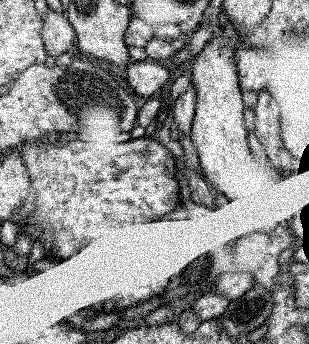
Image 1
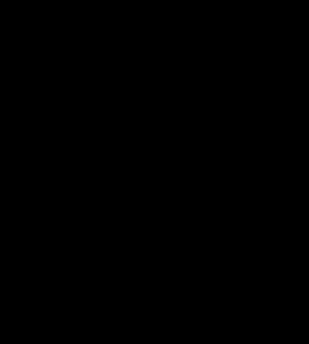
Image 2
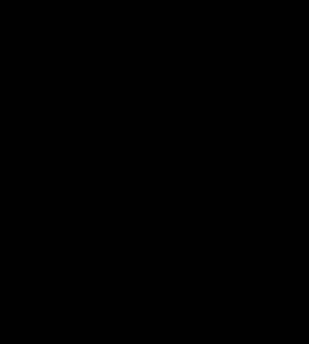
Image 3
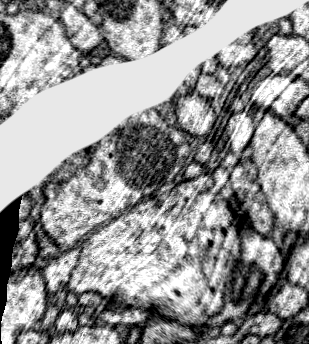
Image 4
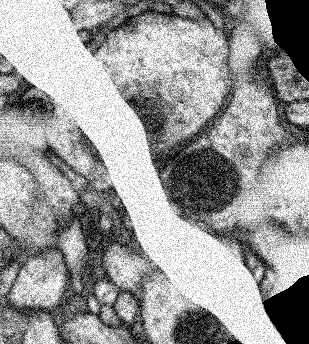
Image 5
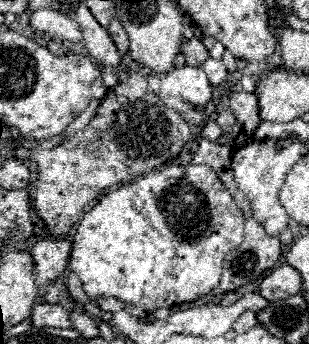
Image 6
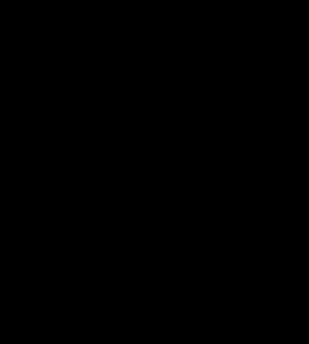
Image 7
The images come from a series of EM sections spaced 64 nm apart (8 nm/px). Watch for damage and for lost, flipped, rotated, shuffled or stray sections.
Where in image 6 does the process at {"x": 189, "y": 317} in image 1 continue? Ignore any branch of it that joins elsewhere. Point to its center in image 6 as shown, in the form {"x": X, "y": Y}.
{"x": 247, "y": 320}

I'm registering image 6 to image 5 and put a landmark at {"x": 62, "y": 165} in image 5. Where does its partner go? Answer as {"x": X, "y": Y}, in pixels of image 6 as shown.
{"x": 240, "y": 198}

